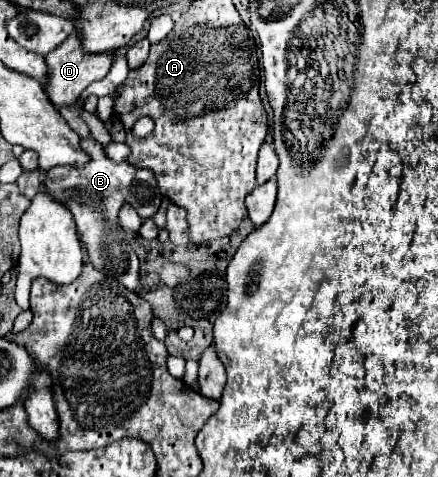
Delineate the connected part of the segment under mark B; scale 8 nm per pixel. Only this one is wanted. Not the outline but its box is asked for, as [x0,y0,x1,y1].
[42,137,162,291]

